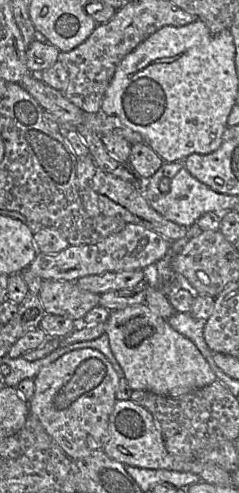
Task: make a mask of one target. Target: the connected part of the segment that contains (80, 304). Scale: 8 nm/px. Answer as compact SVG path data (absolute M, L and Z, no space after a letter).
M43 280L39 297L45 313L68 317L77 323L100 301L99 294L65 280Z

